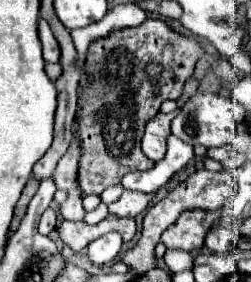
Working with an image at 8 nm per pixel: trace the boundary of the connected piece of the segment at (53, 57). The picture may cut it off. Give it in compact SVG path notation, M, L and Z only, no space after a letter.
M44 18L38 20L38 36L40 36L40 42L42 42L44 60L46 62L58 62L60 60L60 48L58 48L58 42L52 36L52 30L50 30L50 26Z

